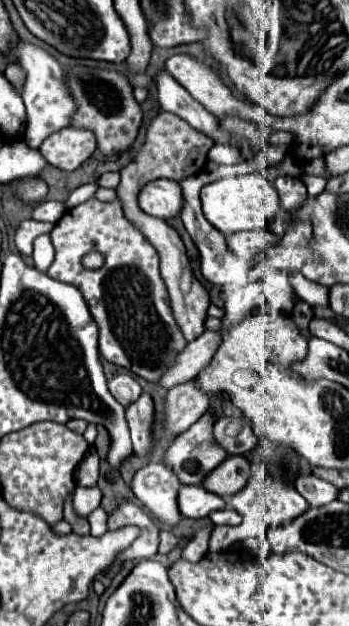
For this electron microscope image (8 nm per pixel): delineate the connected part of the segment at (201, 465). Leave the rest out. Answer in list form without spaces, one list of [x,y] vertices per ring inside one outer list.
[[[210,406],[210,410],[192,426],[188,428],[188,432],[182,432],[166,450],[164,456],[164,464],[178,476],[178,480],[182,484],[202,484],[202,480],[228,456],[216,442],[212,436],[212,412],[214,408]]]

